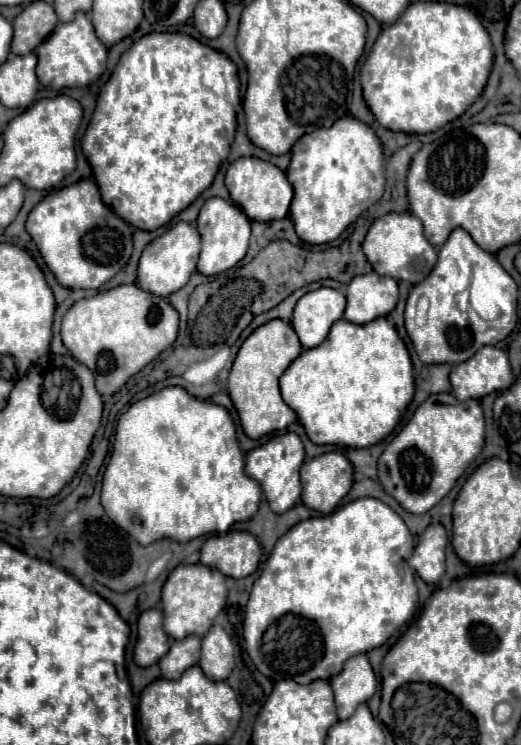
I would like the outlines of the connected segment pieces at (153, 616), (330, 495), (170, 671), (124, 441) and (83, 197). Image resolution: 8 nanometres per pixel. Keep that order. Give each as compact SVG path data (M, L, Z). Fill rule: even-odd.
M152 608L138 618L138 642L134 648L134 662L138 666L152 666L168 652L168 636L162 630L162 612Z
M340 452L306 460L300 468L302 502L320 514L330 514L348 494L352 476L352 464Z
M188 636L184 640L174 640L170 652L158 664L164 678L178 680L184 670L198 664L198 658L200 658L200 638Z
M172 386L172 388L164 388L158 394L152 394L152 396L144 398L144 400L132 404L130 410L120 416L118 428L116 428L116 440L114 440L112 456L110 456L110 462L108 462L106 472L104 472L100 500L102 500L102 506L106 510L106 514L120 528L124 528L134 540L138 540L142 546L152 544L154 540L160 540L160 538L172 538L172 540L178 540L178 542L188 542L188 540L194 540L194 538L204 536L204 534L226 532L234 522L250 520L256 514L258 504L260 504L260 496L262 496L260 484L256 484L256 480L252 480L244 472L244 454L242 454L242 450L238 446L238 440L236 440L236 426L234 426L234 422L232 422L232 418L230 418L226 408L222 408L218 404L212 404L212 402L206 402L206 400L192 398L184 388Z
M90 178L42 198L28 214L26 232L32 236L46 266L64 288L96 290L114 278L132 254L132 228L100 200L96 182Z

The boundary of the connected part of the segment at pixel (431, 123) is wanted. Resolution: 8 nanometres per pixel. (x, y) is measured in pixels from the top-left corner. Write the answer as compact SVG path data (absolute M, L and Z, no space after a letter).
M414 2L398 22L386 26L360 68L364 100L382 128L406 134L428 134L460 118L482 94L494 62L492 42L478 16L446 2Z

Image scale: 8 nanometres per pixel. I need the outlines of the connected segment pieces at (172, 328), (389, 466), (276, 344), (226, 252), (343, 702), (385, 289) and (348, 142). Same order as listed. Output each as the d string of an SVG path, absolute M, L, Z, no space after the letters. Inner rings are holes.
M124 284L74 302L62 318L60 336L72 356L94 374L98 392L114 394L130 376L160 356L176 340L176 332L178 312L164 298L152 296L136 284Z
M432 394L422 402L402 432L388 444L378 460L378 478L388 494L392 494L404 510L412 514L424 514L438 504L464 474L466 466L482 452L484 446L484 414L478 400L460 402L452 394Z
M272 320L252 336L248 336L238 350L234 366L228 378L228 392L236 406L242 430L248 438L260 438L276 430L284 430L292 422L296 422L294 410L280 396L280 376L284 370L300 356L302 344L294 332L294 328L282 320Z
M208 198L198 214L196 228L202 238L202 252L198 260L198 272L204 276L214 276L224 270L234 268L248 252L248 240L250 240L250 220L236 208L230 200L222 198Z
M366 654L352 656L344 664L344 670L330 680L330 686L336 696L338 718L346 720L360 704L368 702L376 692L376 674ZM334 682L336 682L336 690L334 690Z
M370 272L370 274L362 274L362 276L356 276L350 286L348 286L348 292L346 292L346 312L344 312L344 318L348 322L354 322L354 324L366 324L366 322L372 322L380 316L388 316L396 302L398 302L398 282L390 276L380 276L376 272Z
M342 118L330 128L314 130L302 136L292 148L292 162L286 170L290 184L294 186L294 198L290 204L290 218L296 234L308 244L326 244L336 240L368 206L378 202L384 194L384 154L382 144L374 130L358 120Z

